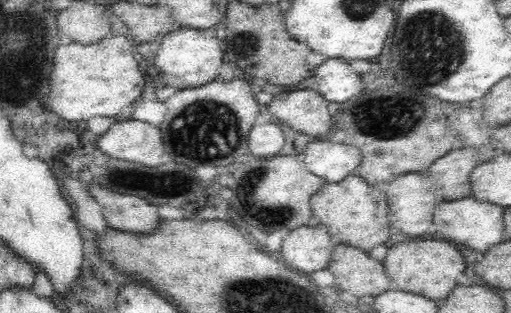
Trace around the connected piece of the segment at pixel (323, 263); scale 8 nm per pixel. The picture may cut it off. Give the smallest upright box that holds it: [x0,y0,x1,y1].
[278,224,335,273]

